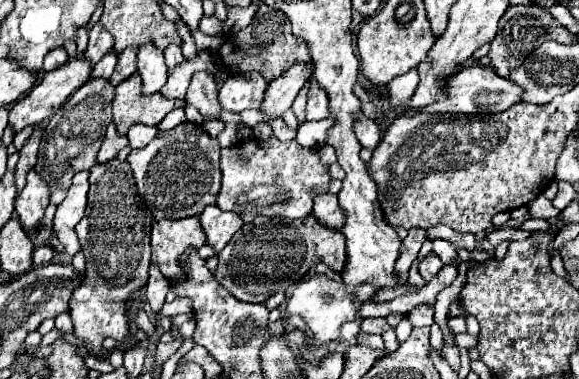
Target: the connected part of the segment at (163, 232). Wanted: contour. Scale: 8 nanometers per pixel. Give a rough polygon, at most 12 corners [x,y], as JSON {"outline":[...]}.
{"outline":[[197,217],[153,223],[151,261],[179,277],[177,257],[207,245]]}

